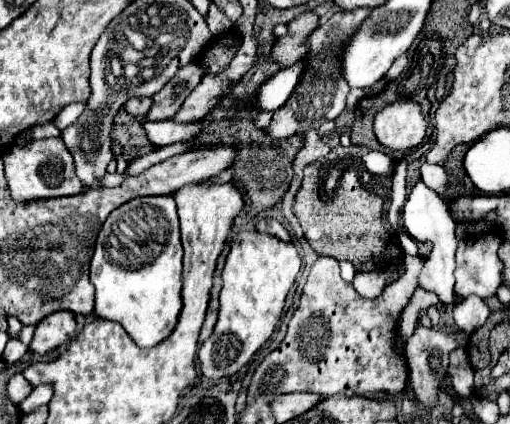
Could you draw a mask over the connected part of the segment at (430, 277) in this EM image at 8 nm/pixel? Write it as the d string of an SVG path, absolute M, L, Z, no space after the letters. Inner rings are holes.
M417 181L413 185L407 201L405 201L405 207L401 213L401 223L403 223L405 231L409 235L413 235L413 239L416 241L433 243L433 251L431 251L429 259L425 259L425 267L423 267L421 277L419 277L419 287L423 287L427 291L435 291L439 295L441 303L445 303L445 305L455 303L453 271L455 271L457 239L455 239L455 221L451 217L449 207L445 205L445 201L433 189L429 189L423 181Z

